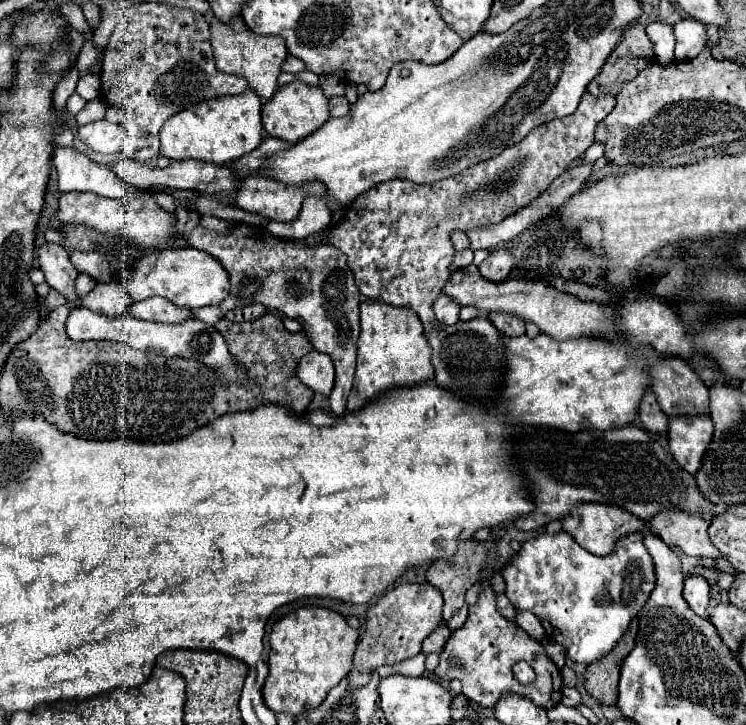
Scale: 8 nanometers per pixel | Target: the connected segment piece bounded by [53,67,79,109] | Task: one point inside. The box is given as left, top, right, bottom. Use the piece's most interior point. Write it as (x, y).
(65, 88)

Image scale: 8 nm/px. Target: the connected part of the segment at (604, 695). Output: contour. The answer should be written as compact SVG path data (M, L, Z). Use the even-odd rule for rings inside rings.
M634 619L628 631L622 635L620 643L616 643L616 647L608 655L604 655L604 659L590 663L584 671L584 687L600 705L616 705L620 667L624 657L634 647L636 631L638 631L638 621Z

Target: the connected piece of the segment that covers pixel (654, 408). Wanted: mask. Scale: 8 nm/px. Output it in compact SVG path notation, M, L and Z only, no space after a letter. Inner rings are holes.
M648 391L640 403L640 423L650 433L666 435L668 433L668 421L670 421L670 417L660 409L656 395L652 391Z

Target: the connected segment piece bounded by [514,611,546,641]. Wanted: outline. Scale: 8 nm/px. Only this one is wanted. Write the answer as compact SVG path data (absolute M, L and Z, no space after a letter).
M518 611L516 613L516 617L514 617L514 623L518 625L518 627L522 627L528 635L532 635L534 639L544 639L544 627L540 625L540 621L530 613L530 611Z

